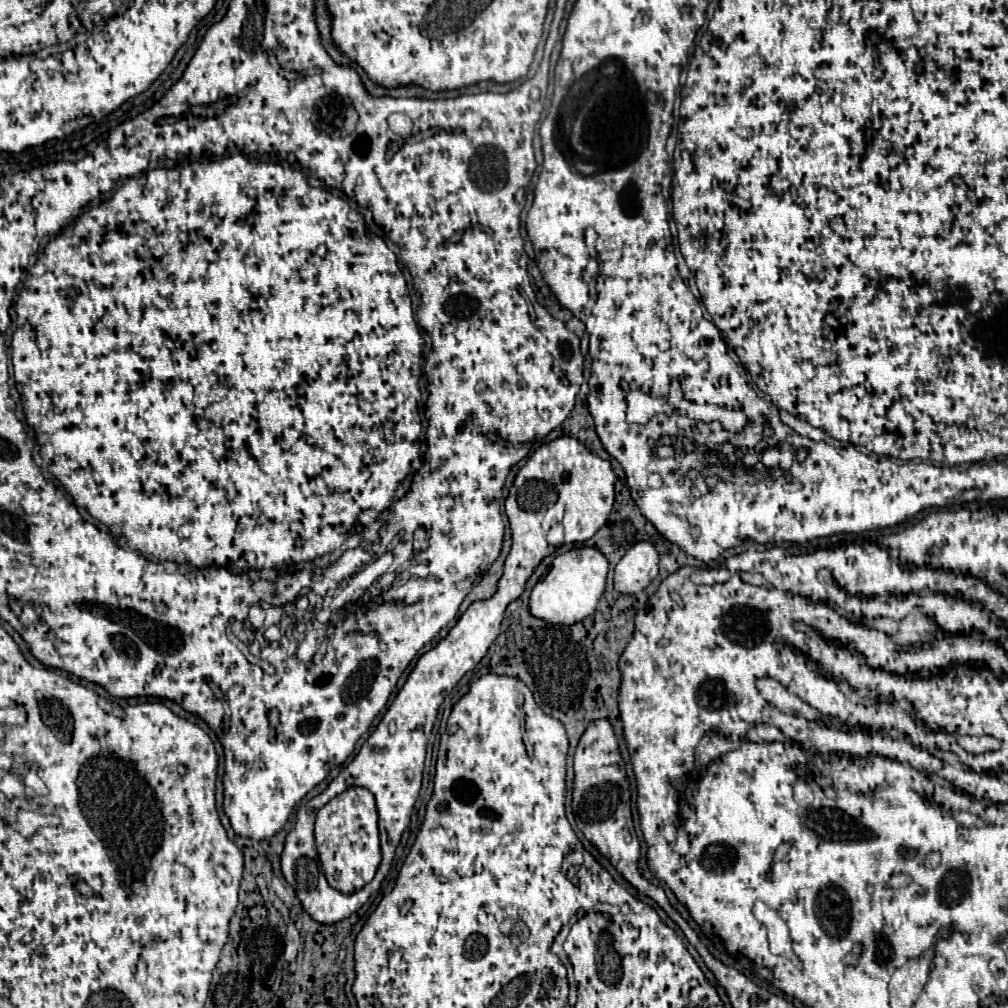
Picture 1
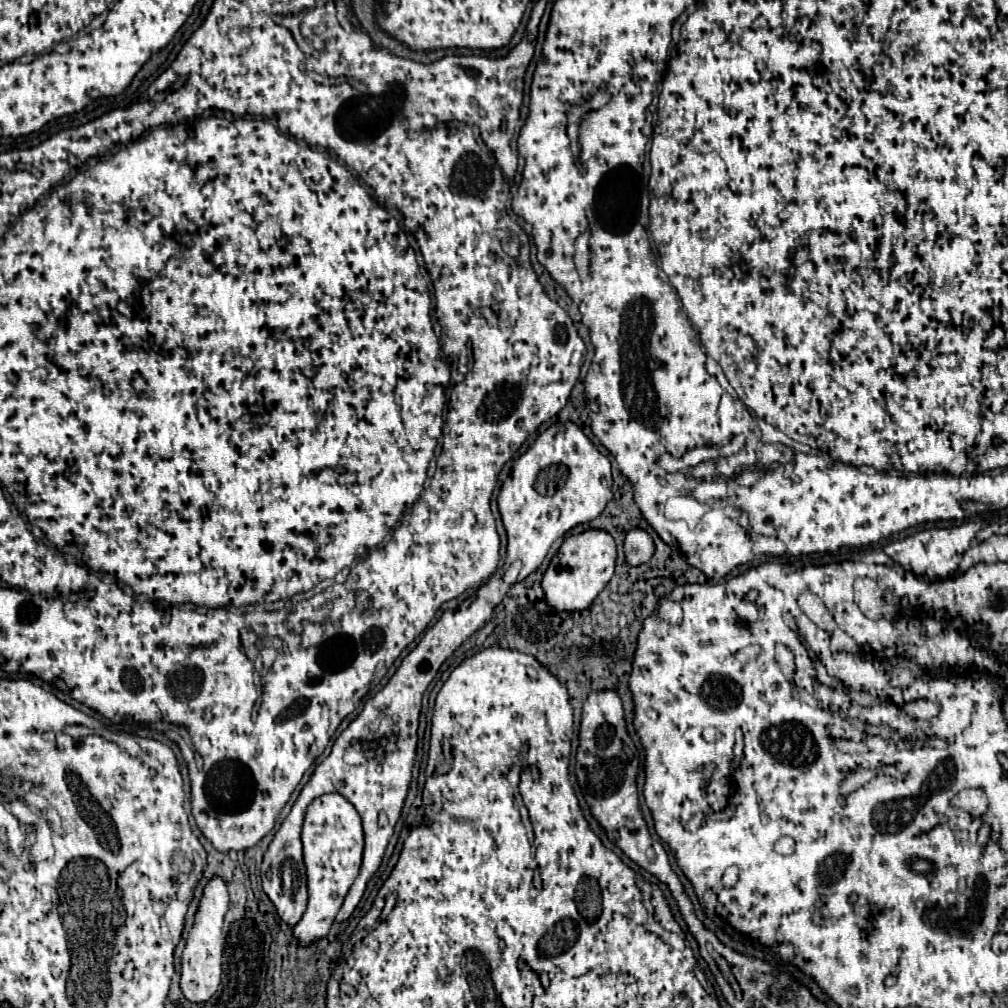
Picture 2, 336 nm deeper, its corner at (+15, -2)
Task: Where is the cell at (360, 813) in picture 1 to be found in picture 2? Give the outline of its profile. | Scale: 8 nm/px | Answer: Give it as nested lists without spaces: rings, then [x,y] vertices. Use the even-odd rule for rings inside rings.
[[[324,794],[316,798],[306,810],[302,844],[304,844],[304,864],[308,874],[310,900],[302,920],[292,930],[300,946],[310,946],[312,942],[328,934],[362,864],[364,832],[356,808],[340,794]]]

